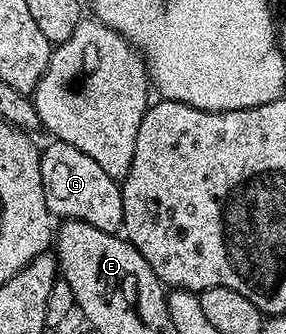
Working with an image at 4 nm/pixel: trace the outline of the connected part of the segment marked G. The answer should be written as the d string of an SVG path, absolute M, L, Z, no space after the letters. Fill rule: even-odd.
M53 140L41 148L43 198L49 215L64 220L78 220L98 230L120 233L123 228L123 198L118 181L105 173L93 159L62 140Z

